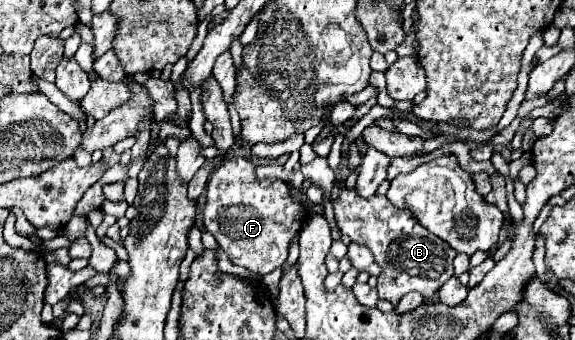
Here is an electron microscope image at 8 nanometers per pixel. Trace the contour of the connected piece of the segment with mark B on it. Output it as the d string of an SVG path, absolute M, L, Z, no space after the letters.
M344 188L340 198L334 202L334 214L344 236L372 250L374 260L382 266L382 274L378 276L378 296L392 302L394 306L404 294L412 290L430 300L440 290L440 286L454 276L452 260L456 252L450 248L450 244L438 240L438 236L432 232L426 232L426 228L414 220L410 210L394 208L386 196L374 194L370 198L360 198L356 188Z

